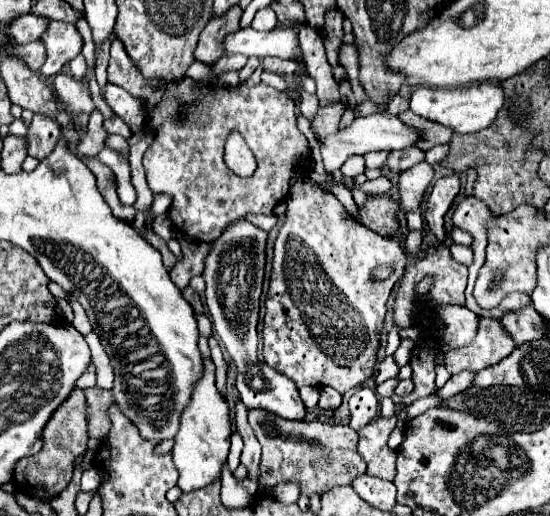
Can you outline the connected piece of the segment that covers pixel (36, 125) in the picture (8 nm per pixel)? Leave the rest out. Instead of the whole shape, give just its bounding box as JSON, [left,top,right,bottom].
[27,114,61,160]

